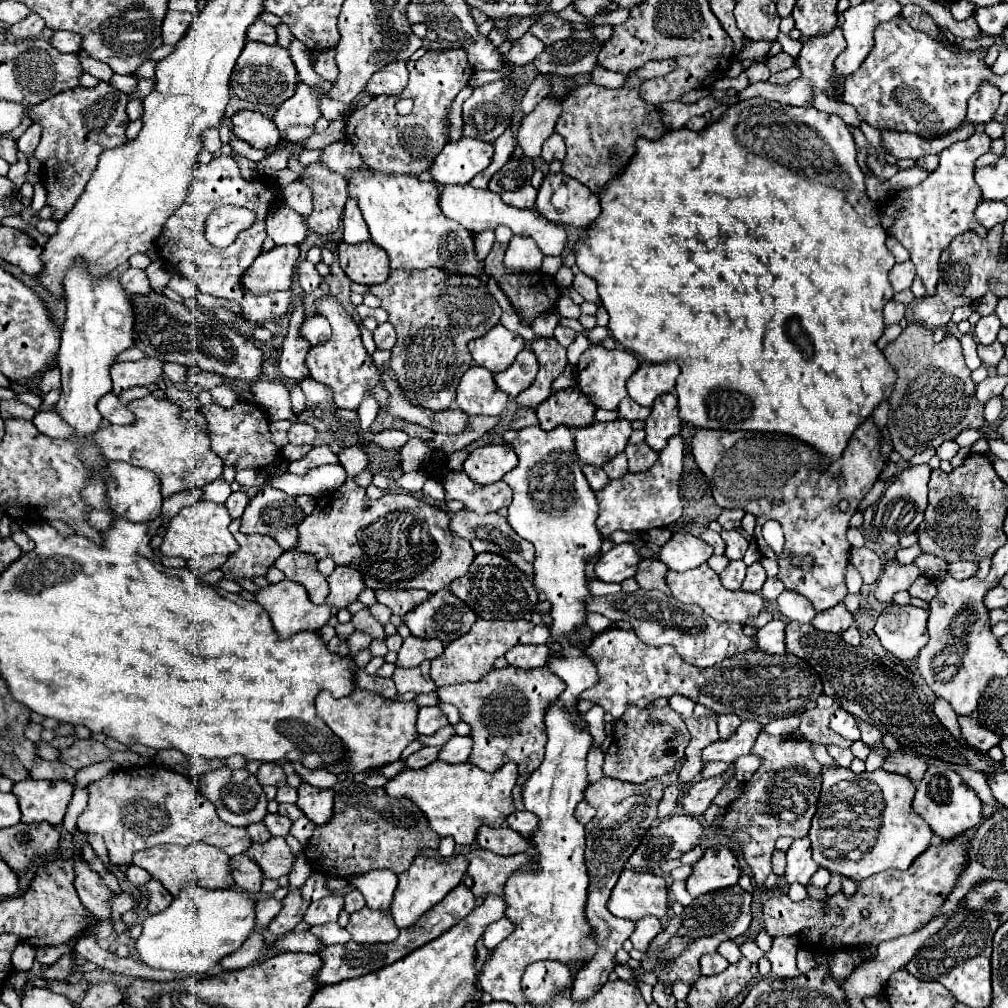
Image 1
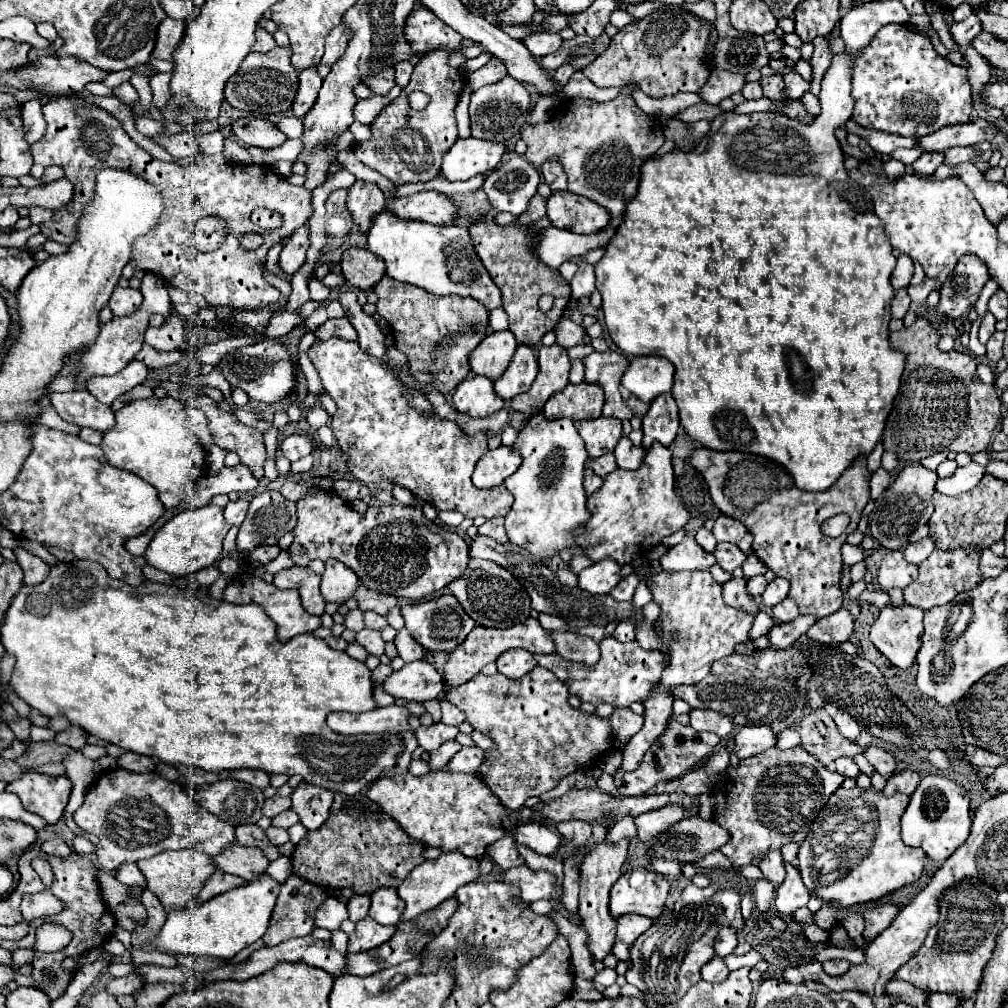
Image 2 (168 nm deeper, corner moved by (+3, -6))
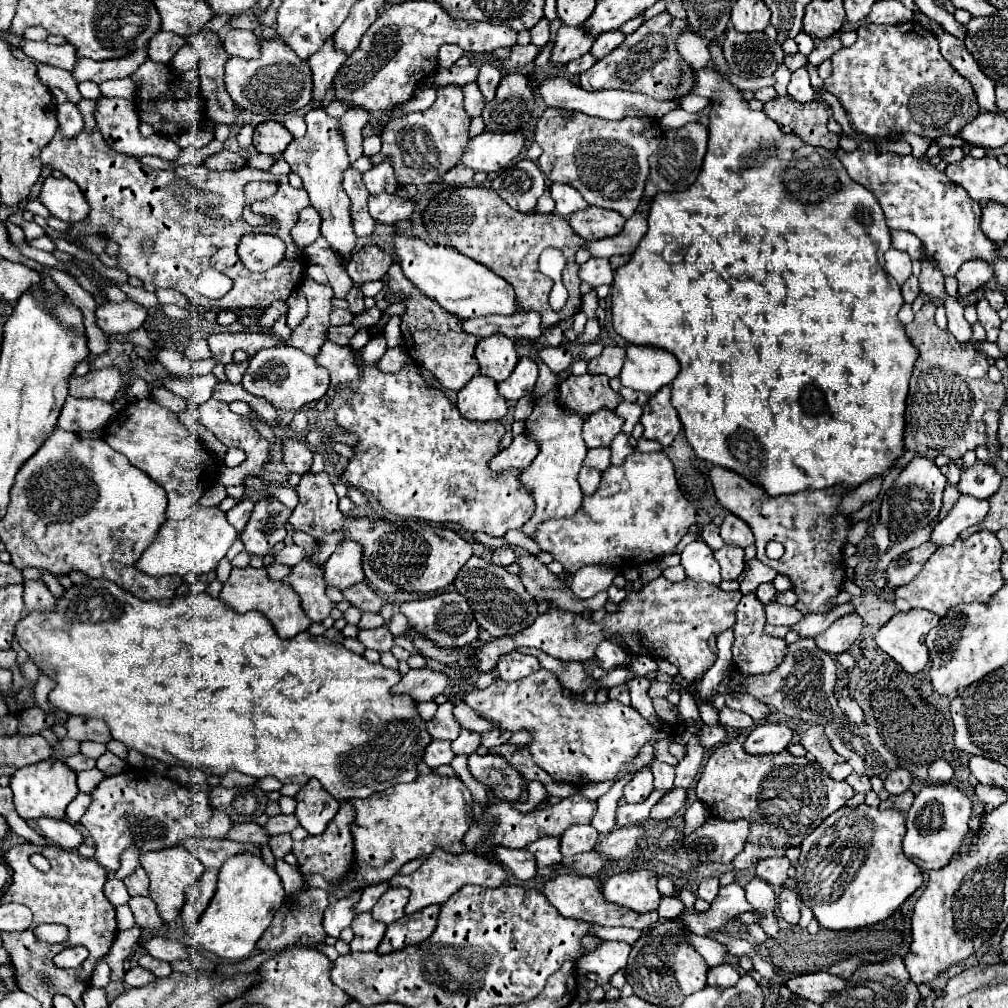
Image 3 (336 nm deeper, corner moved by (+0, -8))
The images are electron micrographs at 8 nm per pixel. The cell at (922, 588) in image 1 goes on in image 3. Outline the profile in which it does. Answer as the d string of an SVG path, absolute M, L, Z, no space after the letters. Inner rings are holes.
M979 531L967 539L957 539L953 545L937 549L911 583L895 589L895 597L905 599L915 609L927 609L939 617L959 603L985 603L999 587L1003 587L999 571L1001 555L1001 543L989 531Z

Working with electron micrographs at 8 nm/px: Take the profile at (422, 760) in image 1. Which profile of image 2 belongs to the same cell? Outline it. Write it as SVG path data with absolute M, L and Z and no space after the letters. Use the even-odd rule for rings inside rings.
M446 741L440 749L436 749L434 753L430 753L430 767L434 771L442 769L460 749L462 749L462 745L458 741Z

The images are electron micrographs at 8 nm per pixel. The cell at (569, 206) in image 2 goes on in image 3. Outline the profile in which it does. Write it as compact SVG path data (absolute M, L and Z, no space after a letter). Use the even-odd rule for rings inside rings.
M587 207L571 213L567 217L573 233L581 239L599 239L615 235L623 229L625 219L617 211L607 211L601 207Z

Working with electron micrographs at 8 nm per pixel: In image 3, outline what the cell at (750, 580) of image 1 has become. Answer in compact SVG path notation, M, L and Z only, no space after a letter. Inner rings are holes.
M761 583L761 585L757 587L757 591L755 591L755 595L757 595L757 599L761 599L761 603L773 601L775 593L777 593L777 591L775 591L773 583Z

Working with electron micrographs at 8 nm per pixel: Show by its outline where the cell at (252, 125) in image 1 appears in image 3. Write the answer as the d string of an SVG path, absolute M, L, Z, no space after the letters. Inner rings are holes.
M277 121L259 123L253 133L253 147L259 153L281 155L291 141L293 141L293 135Z

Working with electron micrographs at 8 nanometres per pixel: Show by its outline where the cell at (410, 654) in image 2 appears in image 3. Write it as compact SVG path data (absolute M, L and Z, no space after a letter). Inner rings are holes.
M393 603L393 609L395 609L395 615L393 615L393 619L391 619L391 623L389 623L389 631L393 633L393 635L405 635L407 633L407 629L409 629L409 623L407 623L407 617L403 615L403 613L399 613L399 603Z

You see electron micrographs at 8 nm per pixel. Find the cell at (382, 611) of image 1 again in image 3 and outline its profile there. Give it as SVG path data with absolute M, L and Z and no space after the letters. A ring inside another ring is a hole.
M363 613L361 621L359 621L359 629L375 629L375 627L381 627L385 621L379 613Z

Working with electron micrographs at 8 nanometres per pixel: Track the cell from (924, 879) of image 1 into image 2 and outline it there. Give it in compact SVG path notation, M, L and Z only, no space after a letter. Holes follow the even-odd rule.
M894 903L876 907L872 911L866 911L864 913L864 921L866 921L864 937L866 939L874 939L876 935L880 935L886 927L890 927L890 923L894 921L896 915L898 915L898 905L894 905Z

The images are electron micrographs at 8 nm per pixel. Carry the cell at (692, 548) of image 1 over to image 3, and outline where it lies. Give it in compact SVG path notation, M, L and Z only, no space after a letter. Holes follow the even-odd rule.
M697 539L683 549L681 567L685 569L687 577L691 577L695 581L705 581L705 583L713 583L713 585L721 583L719 563L715 561L711 547L703 539Z

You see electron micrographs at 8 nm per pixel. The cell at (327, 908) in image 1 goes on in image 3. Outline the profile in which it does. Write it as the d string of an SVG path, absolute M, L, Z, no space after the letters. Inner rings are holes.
M359 891L353 893L351 897L345 897L345 899L339 899L335 905L329 905L325 915L323 915L323 927L327 931L327 935L331 937L339 937L339 933L351 925L355 913L353 913L353 905L357 903L359 899Z

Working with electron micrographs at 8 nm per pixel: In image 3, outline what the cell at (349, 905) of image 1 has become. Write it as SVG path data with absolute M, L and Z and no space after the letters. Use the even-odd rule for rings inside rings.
M385 881L385 883L371 885L371 887L365 887L363 893L361 893L361 899L359 899L357 905L355 905L355 913L357 913L357 915L359 915L359 913L369 913L387 889L389 889L389 883L387 883L387 881Z

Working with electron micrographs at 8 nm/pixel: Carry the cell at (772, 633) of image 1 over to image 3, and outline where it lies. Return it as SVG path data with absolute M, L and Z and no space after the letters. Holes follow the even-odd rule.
M851 603L845 605L835 605L829 613L811 613L811 615L803 615L803 619L799 623L795 623L791 629L795 633L799 633L801 637L815 637L819 633L823 633L835 619L839 619L845 613L851 613L853 607Z

